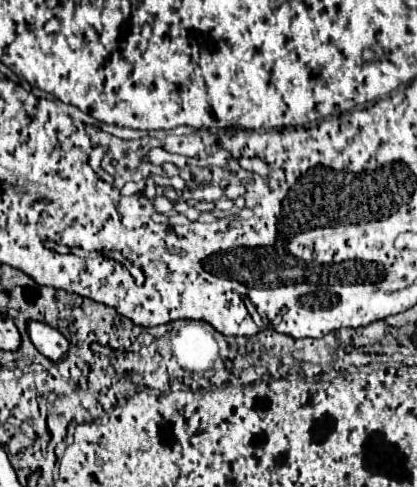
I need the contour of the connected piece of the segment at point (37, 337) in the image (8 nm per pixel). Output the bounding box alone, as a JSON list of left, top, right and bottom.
[26,321,68,361]

